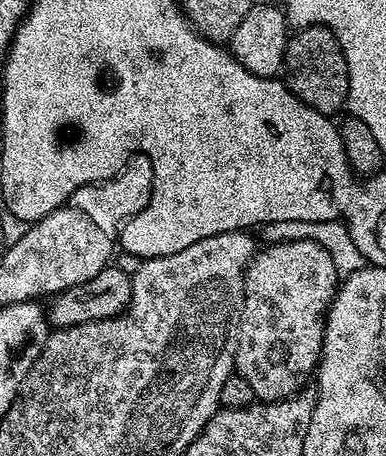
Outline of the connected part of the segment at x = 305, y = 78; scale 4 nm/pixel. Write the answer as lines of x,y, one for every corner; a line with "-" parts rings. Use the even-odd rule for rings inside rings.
304,26
295,29
287,40
284,65
287,88
304,104
315,106
321,114
337,115
348,96
348,64
336,36
327,26

